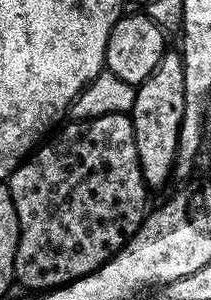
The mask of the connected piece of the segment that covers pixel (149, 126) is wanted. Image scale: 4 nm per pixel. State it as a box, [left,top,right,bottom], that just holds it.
[129,52,185,187]

